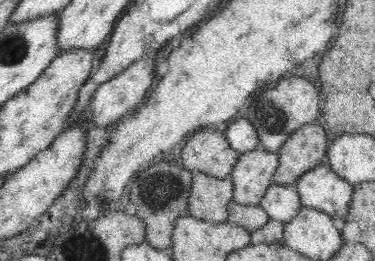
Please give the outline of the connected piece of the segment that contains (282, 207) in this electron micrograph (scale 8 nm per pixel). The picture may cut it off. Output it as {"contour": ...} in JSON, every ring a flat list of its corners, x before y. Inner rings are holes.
{"contour":[[273,183,265,190,264,198,261,198,259,204,272,220,283,223,296,218,297,211,303,207,297,196,296,184]]}

